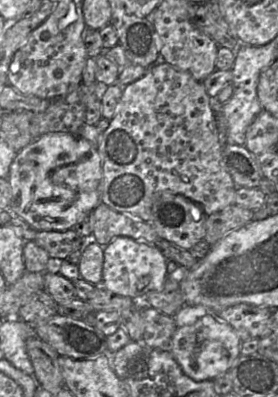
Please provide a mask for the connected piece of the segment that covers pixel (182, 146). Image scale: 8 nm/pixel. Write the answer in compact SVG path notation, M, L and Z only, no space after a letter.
M158 61L147 69L144 76L123 87L122 96L117 105L117 111L112 120L110 120L108 128L100 135L97 150L101 157L103 172L101 202L117 212L124 213L144 222L151 222L152 206L156 198L160 196L159 193L171 191L199 204L208 216L219 212L227 206L235 204L235 194L238 188L224 162L223 147L217 127L217 116L213 110L213 100L208 96L203 83L195 80L187 72L175 68L164 61Z

